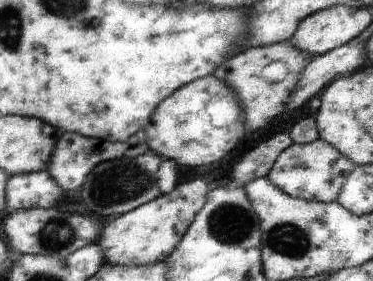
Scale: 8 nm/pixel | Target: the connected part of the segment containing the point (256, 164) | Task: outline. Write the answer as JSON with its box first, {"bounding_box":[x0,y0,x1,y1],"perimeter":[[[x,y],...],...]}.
{"bounding_box":[231,133,293,187],"perimeter":[[[277,133],[267,141],[263,141],[259,147],[249,151],[241,161],[235,164],[231,171],[231,186],[244,187],[247,182],[266,176],[280,158],[281,153],[292,145],[293,141],[289,133]]]}

